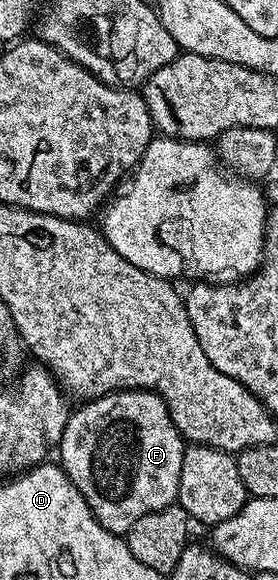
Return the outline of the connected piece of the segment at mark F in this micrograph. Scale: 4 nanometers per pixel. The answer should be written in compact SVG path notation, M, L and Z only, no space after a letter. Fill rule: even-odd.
M110 390L90 399L94 398L71 411L60 441L60 464L88 502L100 526L109 532L125 534L144 514L152 514L177 501L184 437L174 425L166 399L154 390Z

